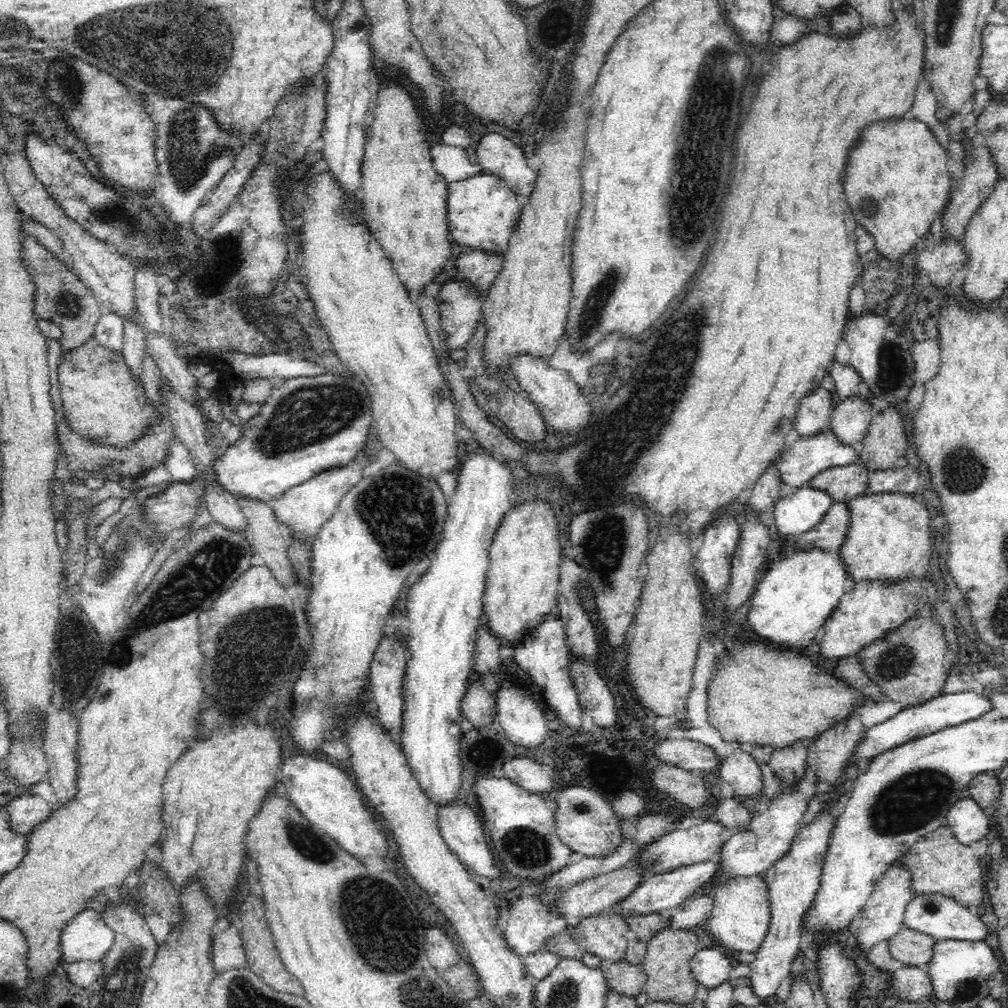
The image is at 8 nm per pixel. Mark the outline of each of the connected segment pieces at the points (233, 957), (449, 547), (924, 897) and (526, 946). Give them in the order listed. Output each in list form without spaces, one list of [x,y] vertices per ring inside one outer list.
[[[232,922],[226,930],[214,935],[212,961],[217,972],[247,966],[246,951],[240,930],[241,928]]]
[[[479,447],[476,452],[468,453],[464,463],[460,465],[456,494],[448,504],[441,540],[431,557],[430,566],[422,576],[417,578],[407,594],[407,616],[411,629],[407,639],[410,659],[403,678],[404,708],[398,736],[413,778],[429,801],[439,806],[438,824],[447,847],[476,876],[486,876],[489,880],[494,880],[494,884],[499,884],[505,877],[506,870],[494,862],[492,844],[486,841],[483,824],[474,814],[476,810],[470,806],[470,802],[464,796],[464,788],[460,780],[462,778],[460,723],[463,720],[461,707],[466,694],[467,679],[473,670],[473,653],[478,625],[484,619],[483,596],[489,567],[488,547],[501,518],[512,506],[510,503],[512,480],[513,476],[509,467],[499,457],[488,454]]]
[[[917,894],[908,904],[904,912],[904,926],[932,936],[936,941],[962,940],[982,941],[988,936],[986,924],[980,920],[978,914],[961,905],[955,898],[943,894]]]
[[[562,889],[537,890],[530,896],[520,896],[514,902],[512,909],[509,910],[510,916],[505,936],[520,957],[525,957],[529,952],[542,949],[542,943],[546,941],[546,938],[567,932],[570,929],[564,911],[559,910],[559,907],[556,906],[556,902],[559,902],[560,894],[563,892]]]

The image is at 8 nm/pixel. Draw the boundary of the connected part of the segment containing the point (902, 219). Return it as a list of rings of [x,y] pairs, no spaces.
[[[886,118],[870,122],[848,156],[846,198],[859,226],[875,238],[875,247],[886,259],[897,259],[906,254],[918,240],[928,234],[934,220],[942,212],[952,192],[953,170],[948,168],[948,154],[930,127],[916,118]]]

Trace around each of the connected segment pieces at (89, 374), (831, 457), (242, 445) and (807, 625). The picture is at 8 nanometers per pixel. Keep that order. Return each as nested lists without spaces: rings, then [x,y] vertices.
[[[89,338],[84,344],[61,354],[57,375],[60,383],[61,403],[66,418],[65,425],[72,427],[80,437],[100,446],[123,449],[142,441],[150,434],[155,425],[154,420],[156,420],[152,400],[148,398],[141,378],[134,378],[132,367],[124,359],[121,349],[110,349],[96,338]]]
[[[831,427],[822,429],[819,433],[801,436],[793,444],[781,452],[778,462],[780,477],[788,489],[808,486],[809,480],[820,471],[833,466],[846,466],[848,464],[860,463],[857,445],[850,445],[840,441],[838,435]]]
[[[323,374],[316,377],[298,377],[286,379],[284,384],[280,387],[276,387],[272,390],[269,398],[261,406],[260,411],[254,417],[252,417],[244,427],[242,428],[242,437],[234,444],[230,445],[226,454],[222,458],[216,458],[216,475],[218,475],[218,481],[234,494],[234,497],[238,495],[252,497],[254,499],[260,499],[269,501],[274,498],[279,498],[292,486],[299,485],[301,482],[312,478],[320,471],[326,470],[328,467],[340,465],[341,463],[347,463],[351,458],[356,456],[356,453],[360,449],[364,449],[364,446],[369,438],[368,429],[373,422],[371,409],[371,398],[364,386],[364,383],[356,376],[333,375]]]
[[[790,546],[788,556],[772,562],[770,570],[760,580],[756,592],[748,600],[750,602],[748,614],[746,614],[750,620],[748,624],[752,626],[752,630],[760,640],[772,642],[783,650],[801,652],[812,644],[817,631],[829,620],[842,595],[847,593],[849,581],[848,567],[842,558],[840,548],[836,550],[824,550],[820,547],[794,549]]]

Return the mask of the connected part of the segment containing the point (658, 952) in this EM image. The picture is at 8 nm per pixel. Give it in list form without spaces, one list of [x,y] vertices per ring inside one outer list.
[[[667,922],[654,933],[647,941],[647,951],[642,960],[642,966],[648,980],[644,986],[644,993],[648,995],[650,1001],[680,1001],[682,1003],[692,1004],[698,981],[692,973],[690,967],[691,956],[700,950],[700,940],[692,932],[693,929],[672,928],[672,924]]]

